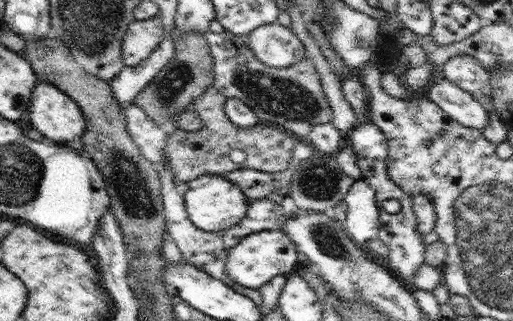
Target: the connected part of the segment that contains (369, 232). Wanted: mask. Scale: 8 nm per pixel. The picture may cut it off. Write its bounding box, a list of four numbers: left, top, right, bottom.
[343,179,389,256]

